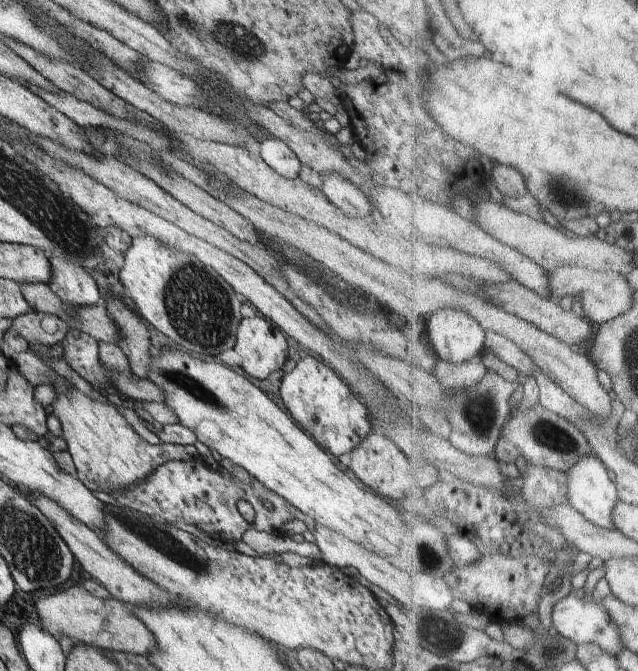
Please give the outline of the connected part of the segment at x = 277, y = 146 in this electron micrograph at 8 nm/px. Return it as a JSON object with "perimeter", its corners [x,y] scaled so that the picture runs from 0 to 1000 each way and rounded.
{"perimeter":[[[414,203],[408,209],[406,231],[417,247],[431,253],[440,262],[447,262],[450,267],[467,267],[475,244],[447,212],[433,204]]]}

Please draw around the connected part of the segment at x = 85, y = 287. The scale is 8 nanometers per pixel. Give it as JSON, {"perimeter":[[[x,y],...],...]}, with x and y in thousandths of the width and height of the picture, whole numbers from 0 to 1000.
{"perimeter":[[[77,383],[75,387],[80,396],[75,423],[99,452],[113,452],[118,458],[152,453],[155,426],[132,398],[94,383]]]}

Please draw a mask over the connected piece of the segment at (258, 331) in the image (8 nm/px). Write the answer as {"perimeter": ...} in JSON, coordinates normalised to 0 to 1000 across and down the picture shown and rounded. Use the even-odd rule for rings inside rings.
{"perimeter":[[[409,469],[379,475],[365,520],[379,534],[378,554],[400,569],[436,554],[451,534],[448,501]]]}

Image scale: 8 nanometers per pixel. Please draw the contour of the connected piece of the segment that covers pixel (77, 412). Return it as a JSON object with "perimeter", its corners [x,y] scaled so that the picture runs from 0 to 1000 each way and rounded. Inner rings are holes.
{"perimeter":[[[78,568],[71,571],[83,574],[88,584],[88,596],[75,608],[77,617],[83,615],[94,627],[100,654],[121,700],[121,711],[141,730],[171,736],[179,729],[193,729],[221,717],[270,683],[315,683],[310,671],[301,665],[295,665],[303,671],[303,677],[298,677],[290,663],[232,660],[210,642],[197,623],[188,617],[183,605],[172,598],[146,596],[118,575],[110,578],[103,574],[89,575]]]}

